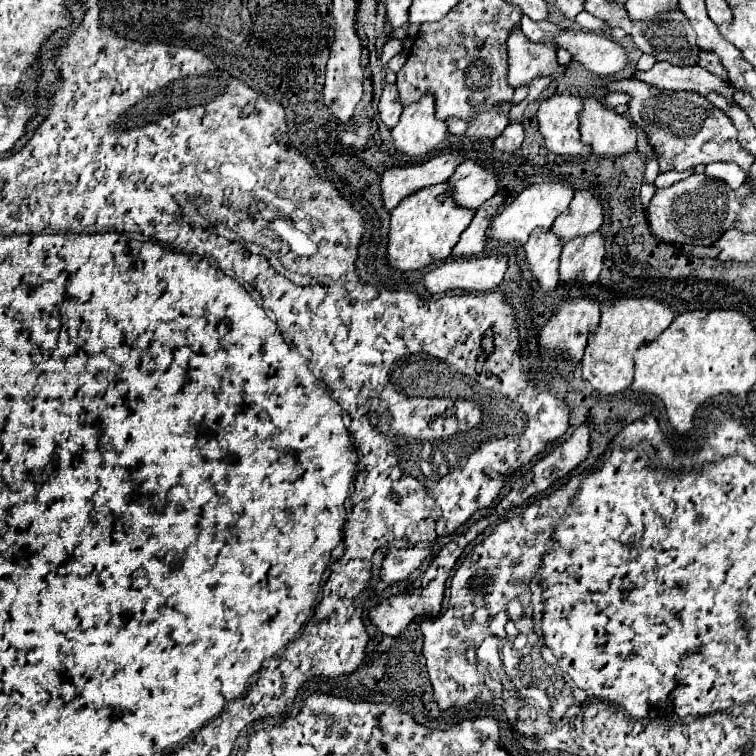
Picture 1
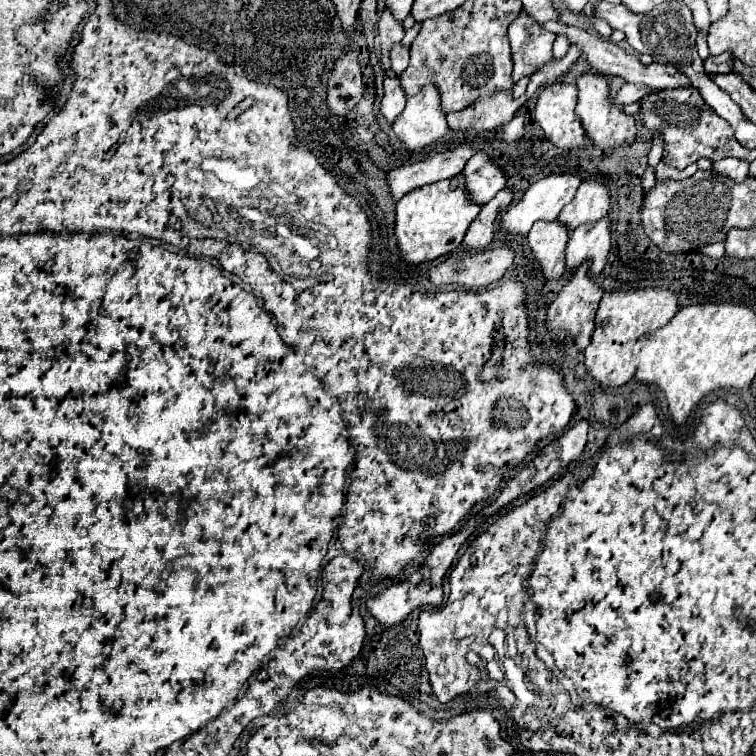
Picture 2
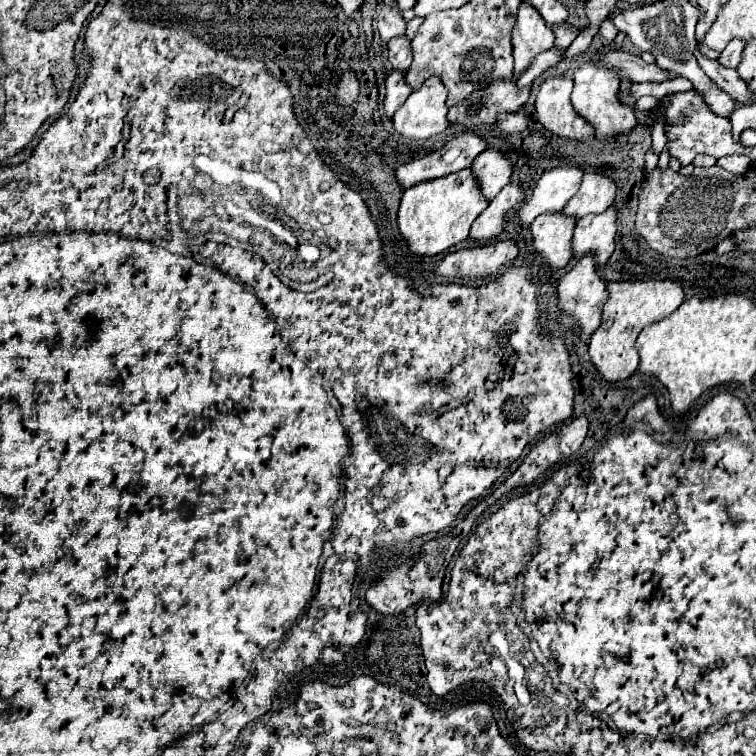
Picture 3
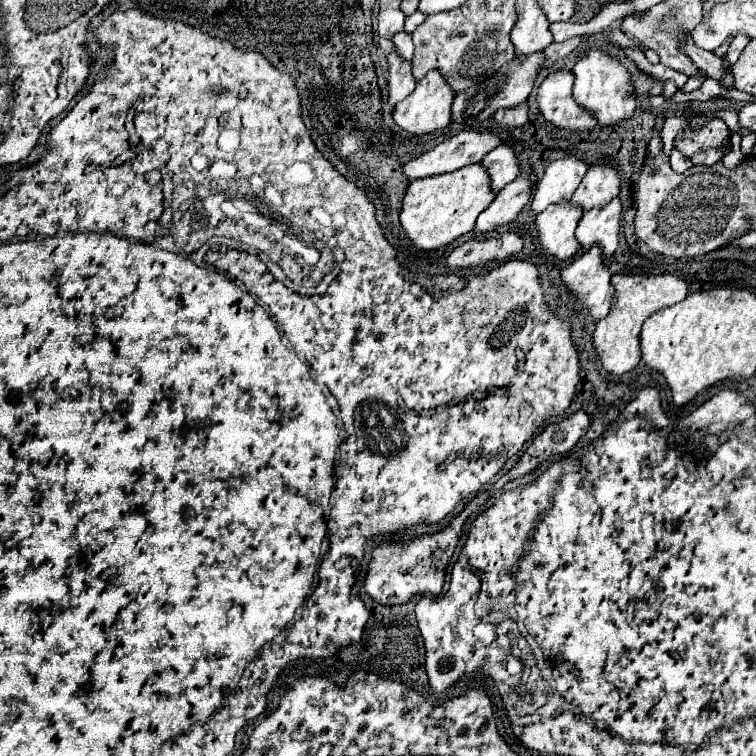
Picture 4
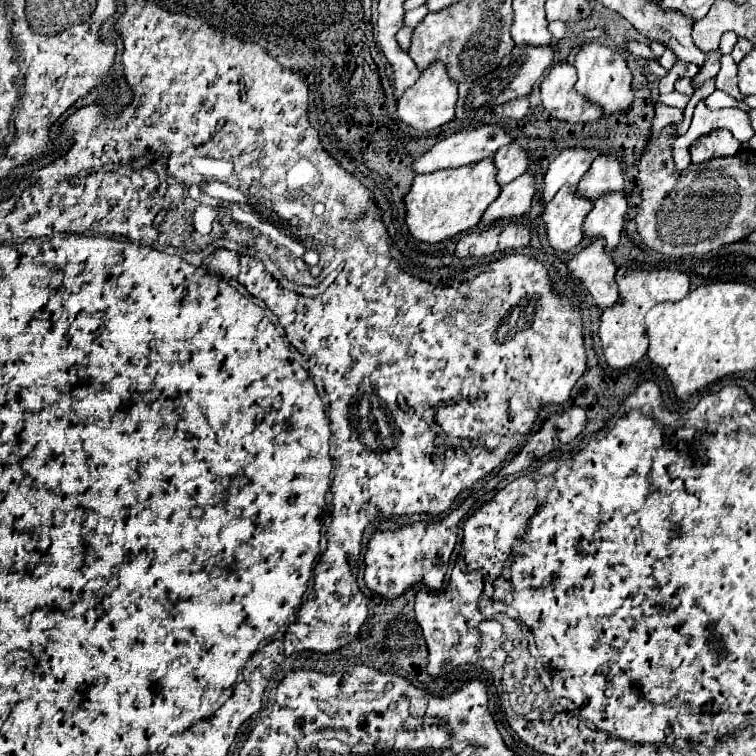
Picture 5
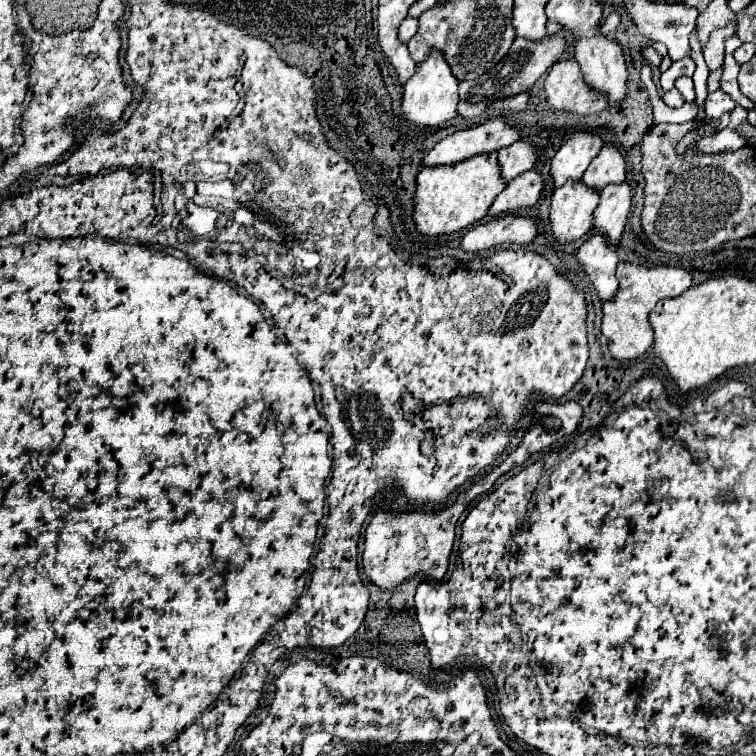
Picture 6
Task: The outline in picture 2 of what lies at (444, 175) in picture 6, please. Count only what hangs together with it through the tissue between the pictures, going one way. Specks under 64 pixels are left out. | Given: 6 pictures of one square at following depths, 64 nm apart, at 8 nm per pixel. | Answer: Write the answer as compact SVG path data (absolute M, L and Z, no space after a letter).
M460 174L450 180L440 180L436 184L428 184L408 192L396 204L394 234L398 240L400 260L408 264L422 264L452 254L460 246L470 222L478 216L480 208L482 206L468 200Z

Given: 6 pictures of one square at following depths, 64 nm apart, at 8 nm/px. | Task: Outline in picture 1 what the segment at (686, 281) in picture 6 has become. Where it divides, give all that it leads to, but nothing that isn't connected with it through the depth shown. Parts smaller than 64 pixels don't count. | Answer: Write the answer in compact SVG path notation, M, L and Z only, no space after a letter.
M622 298L614 304L602 306L602 318L598 330L590 336L584 358L582 358L582 378L604 396L620 394L632 384L634 374L634 354L636 348L656 340L670 322L674 320L672 308L650 298Z

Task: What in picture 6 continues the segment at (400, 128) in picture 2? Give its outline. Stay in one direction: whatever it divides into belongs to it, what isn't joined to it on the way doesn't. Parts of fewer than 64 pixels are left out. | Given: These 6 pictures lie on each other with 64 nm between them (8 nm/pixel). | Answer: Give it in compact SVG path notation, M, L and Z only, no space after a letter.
M434 50L426 62L418 64L418 70L412 76L412 80L408 80L404 84L402 112L404 112L406 120L410 120L414 124L438 126L456 116L456 104L458 104L458 80L452 76L450 66L446 64L444 56Z

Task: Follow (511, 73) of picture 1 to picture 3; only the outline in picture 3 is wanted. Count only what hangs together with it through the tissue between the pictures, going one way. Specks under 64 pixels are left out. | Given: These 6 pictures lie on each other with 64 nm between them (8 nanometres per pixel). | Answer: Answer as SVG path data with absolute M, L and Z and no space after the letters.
M526 2L520 4L516 24L512 28L514 48L514 74L524 74L538 54L550 50L554 44L554 32L546 26L542 16Z

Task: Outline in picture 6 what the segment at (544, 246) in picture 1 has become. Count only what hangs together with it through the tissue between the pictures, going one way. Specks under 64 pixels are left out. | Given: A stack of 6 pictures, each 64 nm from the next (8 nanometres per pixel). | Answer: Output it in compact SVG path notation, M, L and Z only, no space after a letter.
M568 180L552 194L550 226L554 240L570 244L592 228L592 212L598 206L598 192L582 182Z

